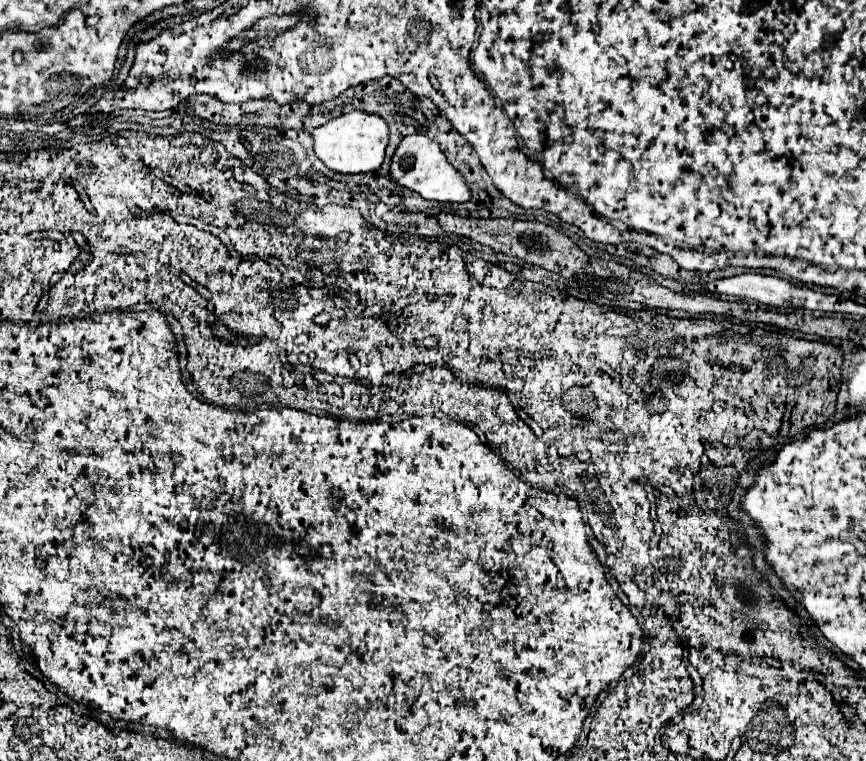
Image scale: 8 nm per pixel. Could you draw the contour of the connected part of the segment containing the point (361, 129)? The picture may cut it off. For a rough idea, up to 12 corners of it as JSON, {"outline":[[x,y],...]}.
{"outline":[[344,113],[310,131],[316,157],[336,173],[376,171],[388,125]]}

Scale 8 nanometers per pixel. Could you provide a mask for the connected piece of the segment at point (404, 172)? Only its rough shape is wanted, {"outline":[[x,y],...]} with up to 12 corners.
{"outline":[[426,135],[402,137],[390,179],[428,201],[470,199]]}

